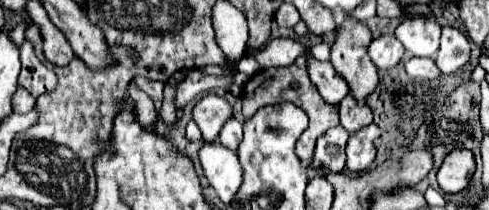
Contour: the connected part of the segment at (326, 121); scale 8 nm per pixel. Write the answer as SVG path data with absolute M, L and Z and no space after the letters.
M297 57L295 63L293 65L287 65L287 67L273 67L273 69L261 69L261 71L257 71L253 77L249 77L245 81L243 91L241 91L241 101L243 101L243 117L245 119L249 119L257 109L261 109L265 105L285 103L285 101L301 107L307 113L309 127L303 131L303 135L299 137L299 141L295 145L295 155L301 159L303 165L311 163L317 137L323 135L327 129L339 125L338 107L323 101L323 97L319 95L319 91L315 89L315 85L309 81L307 67L305 67L305 59L303 57Z

